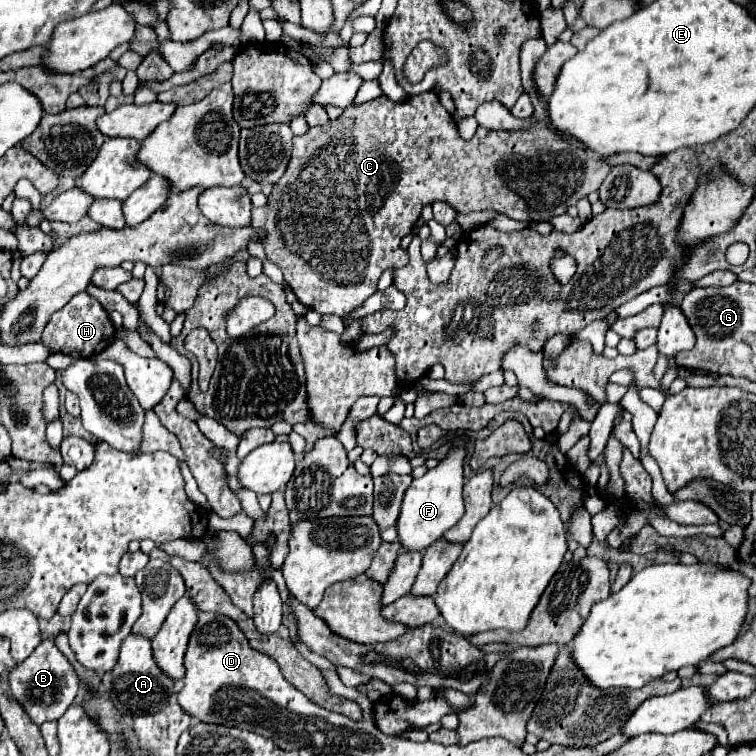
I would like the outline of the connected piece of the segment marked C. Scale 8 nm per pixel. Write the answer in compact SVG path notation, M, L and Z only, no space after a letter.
M431 90L431 92L421 92L415 96L405 98L403 102L393 102L387 96L379 96L367 104L361 106L347 106L343 116L339 120L331 120L329 124L321 126L321 128L309 128L309 132L305 136L295 136L293 138L293 154L291 154L291 162L287 172L283 174L283 178L275 184L273 194L269 196L269 204L263 208L253 208L253 224L259 228L267 230L267 238L263 242L265 252L269 256L269 260L273 264L277 264L283 272L285 282L291 286L291 290L295 292L295 296L299 298L301 304L323 312L323 314L347 314L353 308L361 306L375 290L377 290L377 280L381 278L381 274L387 268L395 268L401 266L401 256L407 256L407 252L401 248L401 238L407 236L417 218L421 216L421 210L425 204L432 204L436 200L444 201L453 206L457 212L483 212L483 210L493 210L499 214L505 214L507 218L513 220L525 220L525 222L541 222L541 220L549 220L551 216L561 216L567 212L569 206L577 204L577 200L585 198L589 192L599 190L599 186L603 184L605 176L609 174L611 166L603 160L593 160L585 148L577 148L571 140L555 134L545 122L541 120L533 120L533 124L527 130L487 130L487 128L477 128L473 140L463 140L457 132L457 124L453 120L453 116L441 106L439 96Z

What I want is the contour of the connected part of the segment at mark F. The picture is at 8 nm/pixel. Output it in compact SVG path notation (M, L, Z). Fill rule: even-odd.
M453 448L445 460L439 462L437 468L429 470L421 478L413 478L407 488L401 504L401 512L397 518L397 534L403 550L425 550L433 542L437 542L455 522L463 516L463 460L465 448Z

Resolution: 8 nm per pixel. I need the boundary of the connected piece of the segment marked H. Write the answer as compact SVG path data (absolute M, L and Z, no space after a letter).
M87 292L75 294L59 312L55 312L41 336L41 342L52 354L78 354L84 358L103 352L113 340L115 340L115 326L107 310L99 304L99 300L95 300Z

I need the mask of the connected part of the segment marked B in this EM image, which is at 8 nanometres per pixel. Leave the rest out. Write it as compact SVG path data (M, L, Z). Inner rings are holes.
M43 640L33 654L9 672L9 684L13 698L25 708L31 720L41 726L47 720L59 720L65 710L75 702L79 692L79 678L69 660L59 652L53 640Z

